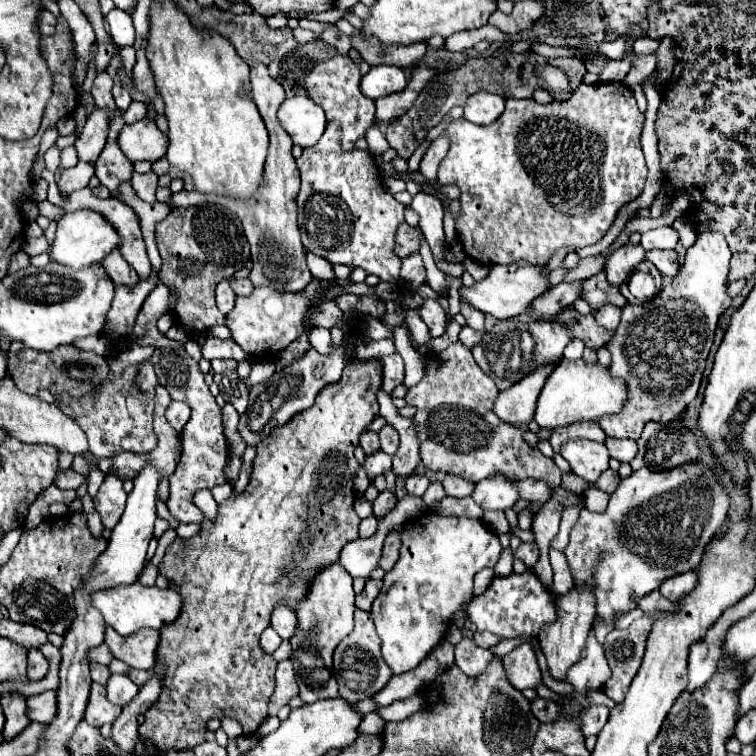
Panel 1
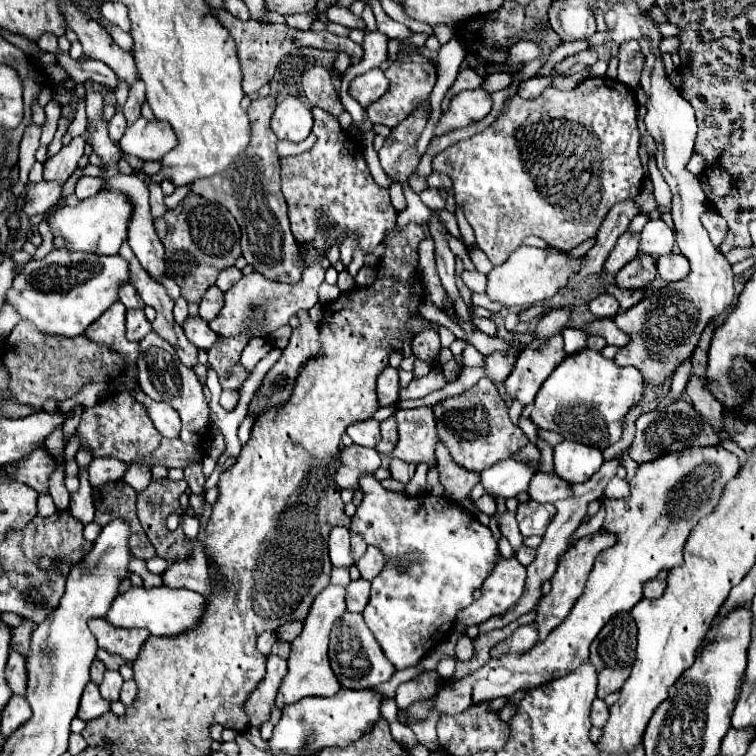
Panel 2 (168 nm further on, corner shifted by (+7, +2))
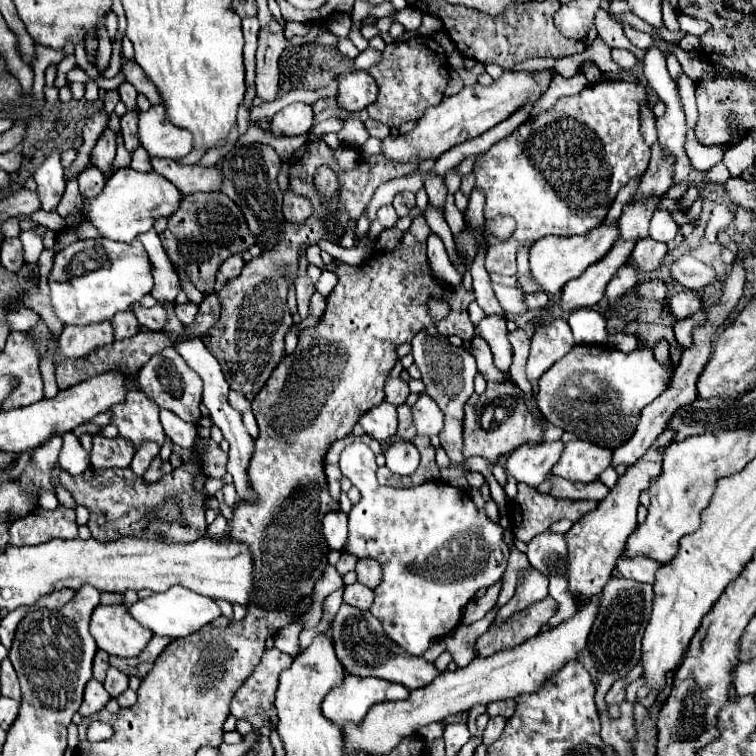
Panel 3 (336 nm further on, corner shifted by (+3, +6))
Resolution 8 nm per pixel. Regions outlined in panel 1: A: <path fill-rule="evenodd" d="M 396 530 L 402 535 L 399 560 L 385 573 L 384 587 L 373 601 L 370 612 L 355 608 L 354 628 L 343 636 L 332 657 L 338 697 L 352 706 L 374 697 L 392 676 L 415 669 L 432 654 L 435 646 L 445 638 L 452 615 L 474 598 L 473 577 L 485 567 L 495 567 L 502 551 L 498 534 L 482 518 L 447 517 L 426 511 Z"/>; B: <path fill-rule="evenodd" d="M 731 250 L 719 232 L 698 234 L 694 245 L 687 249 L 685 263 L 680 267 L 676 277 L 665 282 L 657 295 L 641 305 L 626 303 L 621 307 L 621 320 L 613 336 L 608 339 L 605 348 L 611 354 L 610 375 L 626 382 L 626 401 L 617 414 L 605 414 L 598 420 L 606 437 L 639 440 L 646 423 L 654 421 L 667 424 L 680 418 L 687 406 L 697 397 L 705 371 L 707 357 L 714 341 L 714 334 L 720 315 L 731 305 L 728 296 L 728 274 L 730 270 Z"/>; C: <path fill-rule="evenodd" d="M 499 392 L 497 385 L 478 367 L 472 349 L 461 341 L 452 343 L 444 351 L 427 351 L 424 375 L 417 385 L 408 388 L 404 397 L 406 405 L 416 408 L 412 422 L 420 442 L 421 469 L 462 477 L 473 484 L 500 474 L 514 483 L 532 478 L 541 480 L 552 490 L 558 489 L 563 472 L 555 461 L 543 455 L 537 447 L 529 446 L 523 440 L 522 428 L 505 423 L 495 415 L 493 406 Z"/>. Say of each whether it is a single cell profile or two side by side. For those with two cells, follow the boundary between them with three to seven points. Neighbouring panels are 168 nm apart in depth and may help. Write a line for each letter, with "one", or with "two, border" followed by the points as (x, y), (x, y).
A: two, border (370, 612), (375, 632), (380, 641), (381, 657), (392, 675)
B: one
C: one

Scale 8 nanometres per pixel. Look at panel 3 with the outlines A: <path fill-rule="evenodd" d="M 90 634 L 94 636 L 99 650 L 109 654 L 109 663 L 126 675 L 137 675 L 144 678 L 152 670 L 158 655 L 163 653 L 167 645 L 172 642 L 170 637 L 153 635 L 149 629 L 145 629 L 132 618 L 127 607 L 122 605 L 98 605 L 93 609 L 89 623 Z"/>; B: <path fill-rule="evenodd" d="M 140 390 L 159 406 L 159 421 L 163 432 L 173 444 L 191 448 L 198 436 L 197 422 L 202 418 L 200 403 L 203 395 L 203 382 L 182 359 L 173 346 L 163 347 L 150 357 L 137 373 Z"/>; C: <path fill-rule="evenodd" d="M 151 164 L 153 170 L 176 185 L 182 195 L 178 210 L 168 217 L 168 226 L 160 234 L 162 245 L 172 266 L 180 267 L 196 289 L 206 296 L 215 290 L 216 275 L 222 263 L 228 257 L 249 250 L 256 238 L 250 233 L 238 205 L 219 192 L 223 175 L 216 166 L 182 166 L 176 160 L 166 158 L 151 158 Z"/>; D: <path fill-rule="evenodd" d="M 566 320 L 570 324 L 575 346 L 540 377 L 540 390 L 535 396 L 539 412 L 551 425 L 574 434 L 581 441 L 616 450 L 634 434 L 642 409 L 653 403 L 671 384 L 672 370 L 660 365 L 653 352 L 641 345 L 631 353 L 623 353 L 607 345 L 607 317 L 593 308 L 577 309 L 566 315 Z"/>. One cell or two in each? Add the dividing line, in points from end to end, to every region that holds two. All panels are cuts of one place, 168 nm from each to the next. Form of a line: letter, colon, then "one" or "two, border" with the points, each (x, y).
A: two, border (153, 635), (137, 655), (126, 657), (112, 654), (109, 656)
B: two, border (159, 408), (168, 408), (186, 421), (196, 424)
C: two, border (218, 192), (195, 191), (182, 196)
D: two, border (575, 344), (591, 344), (606, 344)

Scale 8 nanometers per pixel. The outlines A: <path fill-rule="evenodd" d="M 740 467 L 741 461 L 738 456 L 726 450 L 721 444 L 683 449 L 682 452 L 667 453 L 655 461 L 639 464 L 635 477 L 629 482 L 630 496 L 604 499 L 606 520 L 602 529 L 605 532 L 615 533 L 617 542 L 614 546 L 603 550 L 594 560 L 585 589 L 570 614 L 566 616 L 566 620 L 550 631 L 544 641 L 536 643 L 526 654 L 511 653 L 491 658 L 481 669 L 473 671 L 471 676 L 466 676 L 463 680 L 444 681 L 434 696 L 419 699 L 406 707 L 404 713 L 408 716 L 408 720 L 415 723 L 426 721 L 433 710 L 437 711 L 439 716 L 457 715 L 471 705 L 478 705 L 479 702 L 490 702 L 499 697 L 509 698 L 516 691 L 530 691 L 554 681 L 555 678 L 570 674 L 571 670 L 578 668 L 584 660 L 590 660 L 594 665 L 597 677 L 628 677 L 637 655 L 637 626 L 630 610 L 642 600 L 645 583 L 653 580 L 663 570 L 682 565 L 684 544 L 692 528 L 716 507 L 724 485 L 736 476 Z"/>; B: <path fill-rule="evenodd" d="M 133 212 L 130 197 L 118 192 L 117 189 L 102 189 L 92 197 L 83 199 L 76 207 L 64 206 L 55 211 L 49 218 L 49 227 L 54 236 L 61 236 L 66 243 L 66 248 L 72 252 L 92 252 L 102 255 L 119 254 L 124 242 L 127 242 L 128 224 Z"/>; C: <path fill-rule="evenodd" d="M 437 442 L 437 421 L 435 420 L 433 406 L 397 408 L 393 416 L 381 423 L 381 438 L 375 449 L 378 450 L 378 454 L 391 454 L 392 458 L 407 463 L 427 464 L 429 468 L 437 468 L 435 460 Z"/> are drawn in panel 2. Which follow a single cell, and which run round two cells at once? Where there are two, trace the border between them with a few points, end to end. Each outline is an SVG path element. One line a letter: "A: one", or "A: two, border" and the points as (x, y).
A: two, border (629, 611), (618, 612), (600, 630), (588, 647), (589, 659)
B: one
C: two, border (394, 416), (398, 438), (391, 454)

